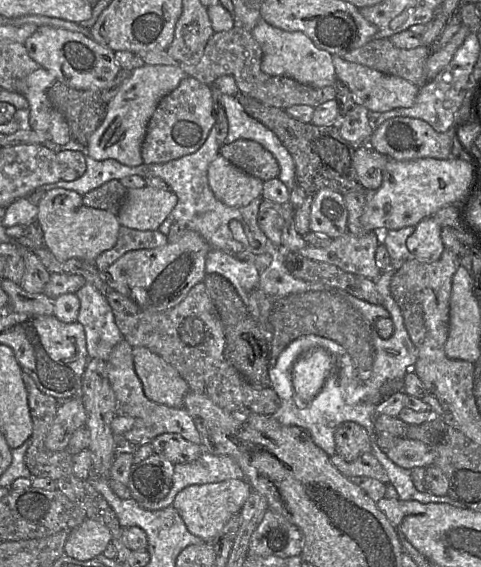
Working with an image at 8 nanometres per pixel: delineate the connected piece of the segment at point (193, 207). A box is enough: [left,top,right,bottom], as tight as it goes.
[34,123,462,507]

